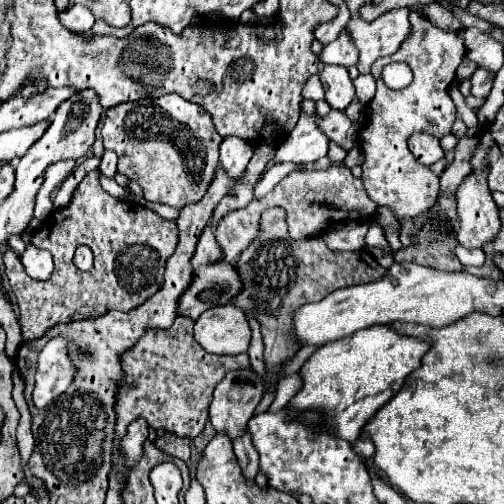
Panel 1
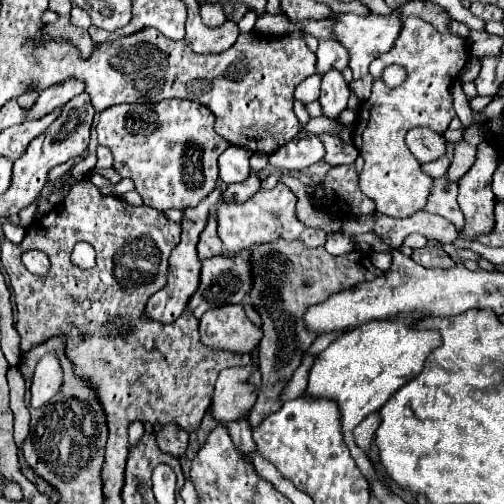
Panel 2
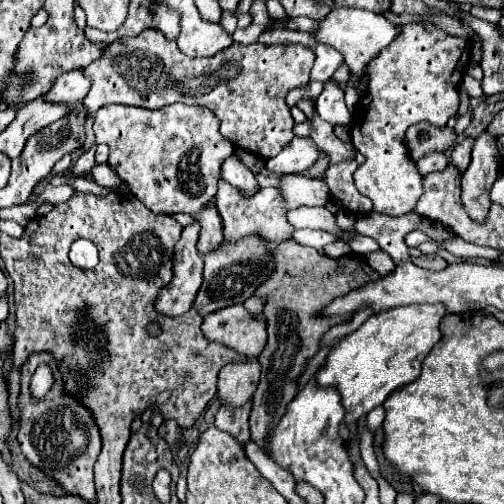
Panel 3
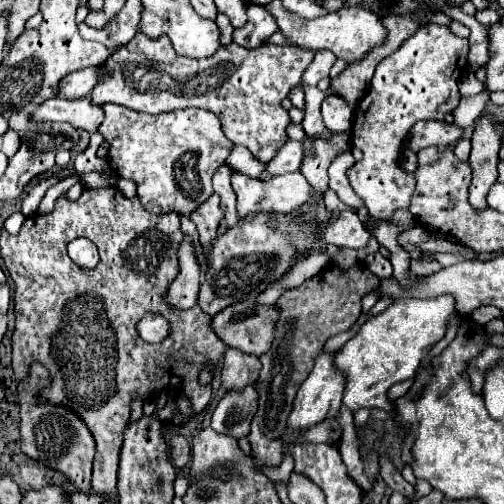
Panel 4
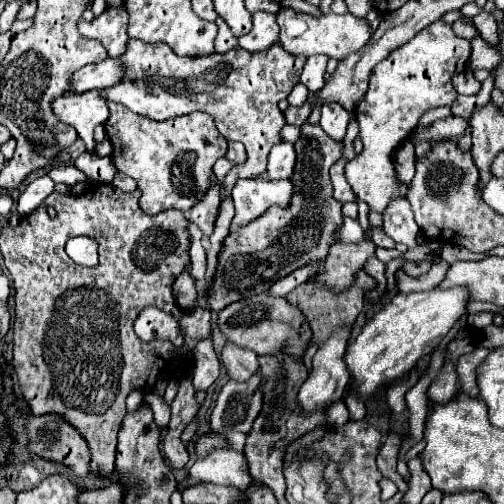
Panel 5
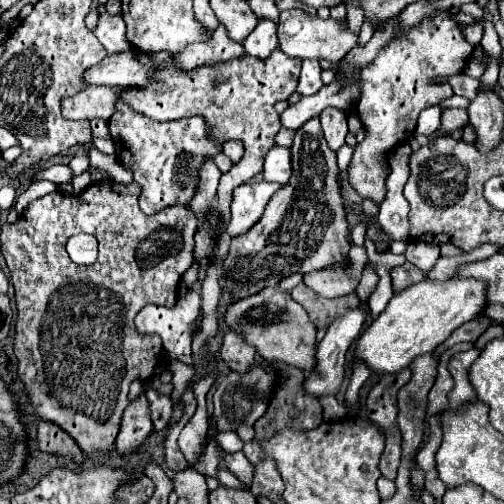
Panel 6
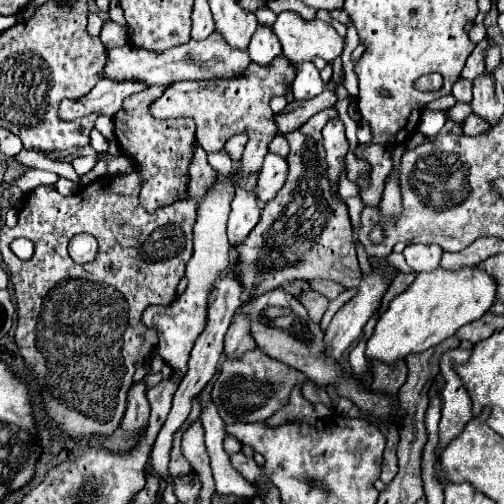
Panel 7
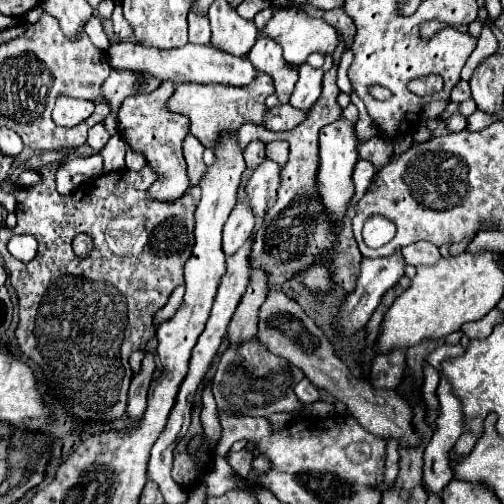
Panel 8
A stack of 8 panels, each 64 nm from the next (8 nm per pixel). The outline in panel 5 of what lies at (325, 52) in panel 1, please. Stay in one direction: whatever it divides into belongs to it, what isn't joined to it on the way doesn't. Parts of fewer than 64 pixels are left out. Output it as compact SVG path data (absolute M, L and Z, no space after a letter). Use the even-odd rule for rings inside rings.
M316 54L316 56L310 56L304 70L302 70L302 76L300 76L300 82L310 90L310 92L318 92L322 86L324 86L324 74L326 74L326 64L328 64L328 56L324 54Z

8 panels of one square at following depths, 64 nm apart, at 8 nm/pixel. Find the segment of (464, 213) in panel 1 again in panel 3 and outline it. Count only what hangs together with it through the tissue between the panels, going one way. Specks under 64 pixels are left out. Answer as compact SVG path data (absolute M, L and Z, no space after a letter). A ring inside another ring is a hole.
M482 132L474 142L472 162L468 170L462 174L462 196L460 196L464 210L478 224L484 224L484 220L488 218L488 210L492 204L488 188L492 188L498 168L500 156L496 138Z

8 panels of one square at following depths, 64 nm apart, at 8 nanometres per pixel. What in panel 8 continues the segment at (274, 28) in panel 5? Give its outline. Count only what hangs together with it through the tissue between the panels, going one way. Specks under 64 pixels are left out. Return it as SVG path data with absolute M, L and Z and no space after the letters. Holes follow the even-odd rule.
M258 34L256 44L252 46L248 60L254 64L256 70L268 72L274 78L276 84L276 96L282 104L290 102L294 84L296 84L296 72L298 68L292 68L292 64L288 64L282 58L282 48L278 42L274 42L268 36Z

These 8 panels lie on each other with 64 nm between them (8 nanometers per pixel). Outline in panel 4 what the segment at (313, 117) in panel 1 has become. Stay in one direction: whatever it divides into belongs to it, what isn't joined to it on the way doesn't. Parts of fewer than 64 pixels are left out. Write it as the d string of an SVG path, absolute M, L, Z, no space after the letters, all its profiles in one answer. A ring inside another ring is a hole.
M288 140L288 144L284 144L284 148L280 148L278 156L268 162L266 170L270 170L272 176L296 172L296 170L300 170L300 164L304 162L304 154L306 154L306 150L304 150L302 142Z

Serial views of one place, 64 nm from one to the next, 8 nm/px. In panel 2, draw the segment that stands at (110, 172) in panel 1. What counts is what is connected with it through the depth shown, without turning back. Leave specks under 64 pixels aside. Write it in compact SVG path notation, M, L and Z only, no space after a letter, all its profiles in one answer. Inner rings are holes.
M98 146L98 154L96 156L98 156L96 170L108 170L108 168L112 168L114 158L112 158L112 152L106 146Z

